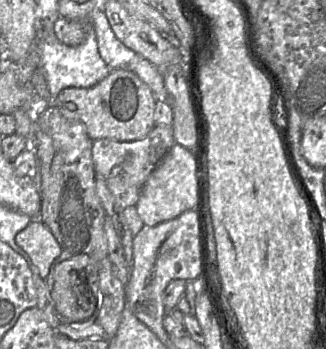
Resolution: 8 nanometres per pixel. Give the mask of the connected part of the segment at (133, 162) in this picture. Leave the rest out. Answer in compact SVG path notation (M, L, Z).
M155 125L143 139L116 141L101 138L93 141L92 159L96 174L101 175L113 195L115 211L123 211L138 202L142 187L151 172L175 144L172 126Z

